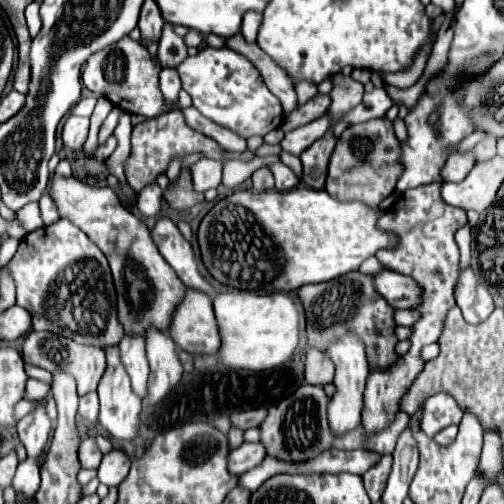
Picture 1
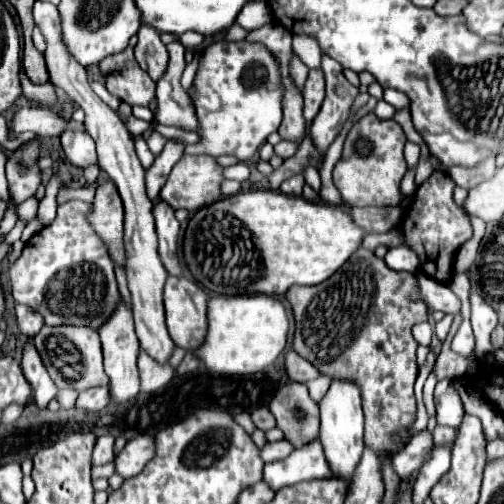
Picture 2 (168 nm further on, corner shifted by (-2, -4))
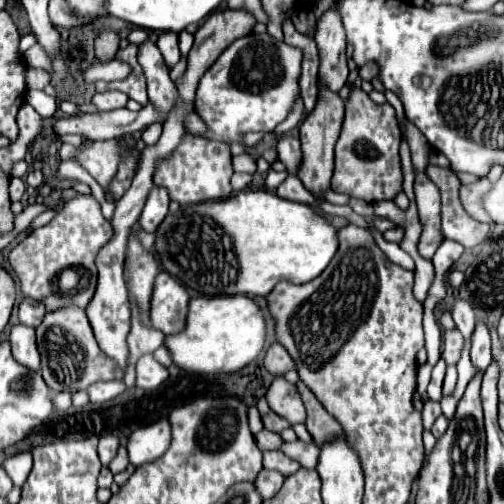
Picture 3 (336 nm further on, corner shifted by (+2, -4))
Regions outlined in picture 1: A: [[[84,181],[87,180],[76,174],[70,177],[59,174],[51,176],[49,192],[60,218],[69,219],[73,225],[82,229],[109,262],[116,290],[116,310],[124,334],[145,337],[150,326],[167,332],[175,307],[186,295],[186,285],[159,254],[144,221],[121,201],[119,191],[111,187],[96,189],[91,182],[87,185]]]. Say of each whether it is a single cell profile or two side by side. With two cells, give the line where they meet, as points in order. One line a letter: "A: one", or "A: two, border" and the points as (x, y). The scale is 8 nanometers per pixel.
A: one

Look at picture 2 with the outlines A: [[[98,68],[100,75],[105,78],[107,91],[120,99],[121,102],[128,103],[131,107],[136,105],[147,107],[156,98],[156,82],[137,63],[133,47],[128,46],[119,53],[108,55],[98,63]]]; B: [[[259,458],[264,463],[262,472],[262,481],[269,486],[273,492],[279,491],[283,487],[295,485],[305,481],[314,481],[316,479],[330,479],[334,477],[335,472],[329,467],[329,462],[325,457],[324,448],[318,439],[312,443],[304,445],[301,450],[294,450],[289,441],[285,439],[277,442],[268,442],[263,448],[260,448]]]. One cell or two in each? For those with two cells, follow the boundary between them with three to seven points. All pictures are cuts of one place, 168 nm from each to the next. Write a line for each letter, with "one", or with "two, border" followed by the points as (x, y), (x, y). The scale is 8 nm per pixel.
A: one
B: two, border (293, 449), (284, 458), (264, 464)

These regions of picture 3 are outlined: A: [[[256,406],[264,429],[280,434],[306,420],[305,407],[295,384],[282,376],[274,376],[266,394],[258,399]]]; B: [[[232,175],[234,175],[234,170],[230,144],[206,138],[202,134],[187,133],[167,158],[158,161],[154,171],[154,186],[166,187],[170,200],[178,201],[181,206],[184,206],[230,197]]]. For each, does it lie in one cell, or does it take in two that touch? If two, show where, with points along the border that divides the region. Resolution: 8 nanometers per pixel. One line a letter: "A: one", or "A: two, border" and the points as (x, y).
A: two, border (264, 395), (266, 403), (292, 425)
B: one

